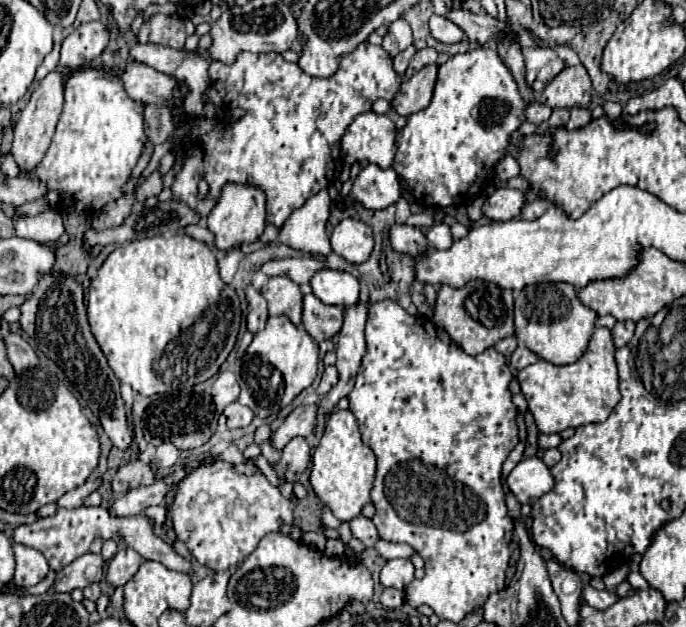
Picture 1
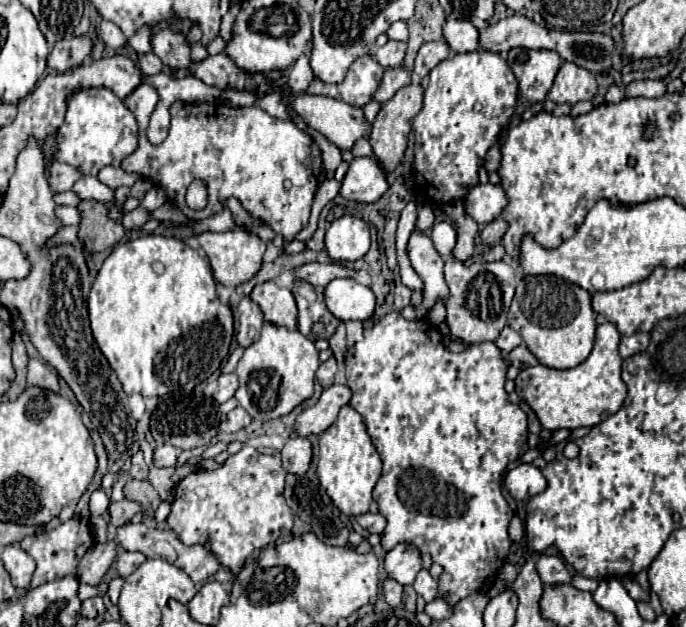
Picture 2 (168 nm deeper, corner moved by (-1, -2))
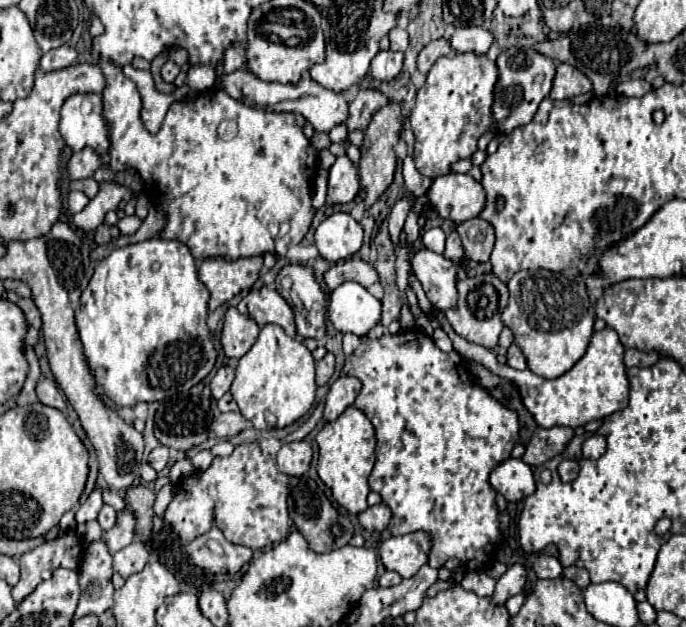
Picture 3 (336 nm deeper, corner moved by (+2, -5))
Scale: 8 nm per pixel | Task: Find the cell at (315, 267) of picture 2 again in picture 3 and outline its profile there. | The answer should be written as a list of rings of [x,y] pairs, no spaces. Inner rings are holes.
[[[343,259],[335,263],[327,273],[325,273],[325,283],[333,291],[345,281],[357,281],[363,287],[369,287],[373,283],[379,283],[379,275],[373,265],[365,263],[363,259]]]

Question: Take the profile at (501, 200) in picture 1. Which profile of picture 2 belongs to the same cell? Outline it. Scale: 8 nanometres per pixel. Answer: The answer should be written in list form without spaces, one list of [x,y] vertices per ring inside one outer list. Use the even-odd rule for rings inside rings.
[[[478,184],[476,188],[468,190],[464,202],[466,214],[472,216],[482,226],[500,218],[506,206],[508,206],[508,196],[504,188],[494,184]]]

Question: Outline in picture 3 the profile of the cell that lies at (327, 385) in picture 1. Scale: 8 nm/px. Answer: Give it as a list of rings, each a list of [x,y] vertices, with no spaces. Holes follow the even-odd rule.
[[[327,353],[321,361],[317,361],[317,385],[325,385],[335,371],[335,357],[333,353]]]

